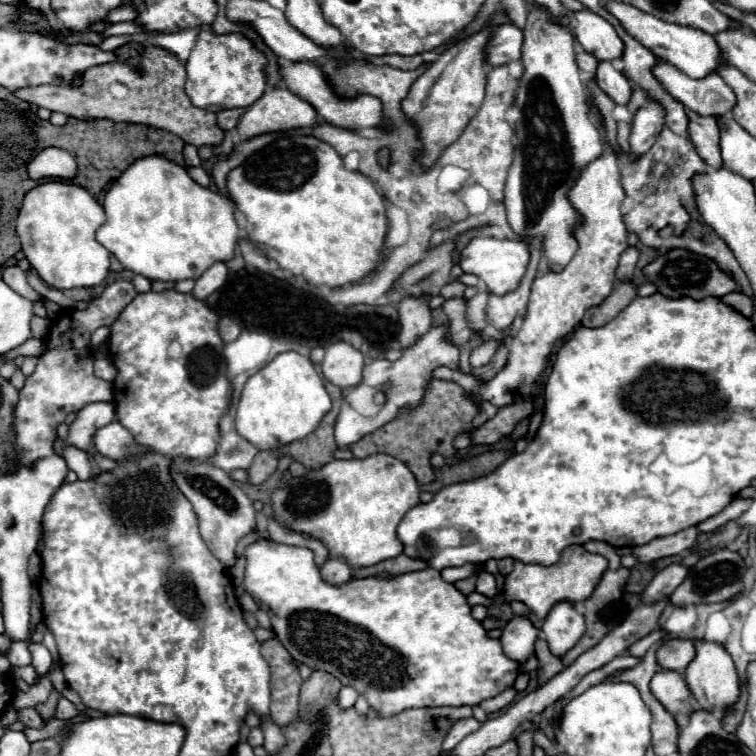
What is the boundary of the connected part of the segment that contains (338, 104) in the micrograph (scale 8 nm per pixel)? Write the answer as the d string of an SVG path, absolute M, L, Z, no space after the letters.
M281 62L279 64L279 74L281 80L285 82L285 86L299 96L301 100L309 102L315 112L319 114L319 118L323 118L329 124L341 126L341 128L381 128L383 126L383 110L381 110L381 102L369 94L363 94L355 100L341 100L333 94L333 88L329 86L329 82L325 80L323 72L313 64L313 62Z

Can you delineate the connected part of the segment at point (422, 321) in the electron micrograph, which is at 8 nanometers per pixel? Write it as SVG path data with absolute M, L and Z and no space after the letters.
M427 296L423 298L405 298L397 306L399 322L401 322L401 334L399 342L401 348L409 348L431 328L431 310L427 306Z

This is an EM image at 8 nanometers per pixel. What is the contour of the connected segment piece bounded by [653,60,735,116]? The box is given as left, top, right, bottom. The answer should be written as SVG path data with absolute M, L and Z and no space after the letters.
M659 60L653 68L653 76L687 110L699 112L701 116L721 116L735 106L735 94L719 74L707 74L705 78L695 80L685 72L679 72L679 68Z

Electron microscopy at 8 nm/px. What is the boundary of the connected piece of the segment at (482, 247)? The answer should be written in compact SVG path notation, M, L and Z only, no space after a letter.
M473 238L459 256L459 266L463 272L475 274L485 282L491 294L507 294L515 290L525 274L529 262L529 250L523 240L497 240L497 238Z

